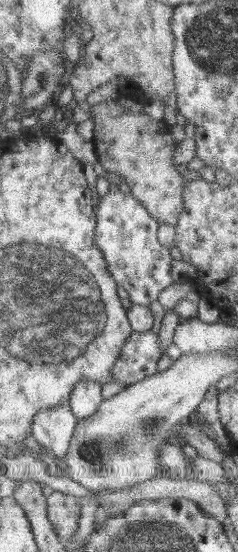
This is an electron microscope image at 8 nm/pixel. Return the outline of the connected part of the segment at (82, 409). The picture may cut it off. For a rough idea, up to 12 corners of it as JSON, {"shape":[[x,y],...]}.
{"shape":[[80,381],[69,399],[80,421],[98,413],[101,384]]}

